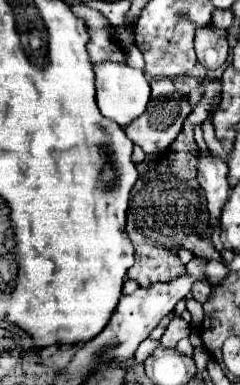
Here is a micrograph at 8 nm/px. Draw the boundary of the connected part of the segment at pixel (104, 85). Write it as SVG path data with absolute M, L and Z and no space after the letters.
M118 63L94 65L94 71L96 71L96 101L104 117L116 121L120 127L126 127L134 119L138 119L140 113L144 113L150 101L150 83L146 81L144 71L132 69L128 65L118 65Z

